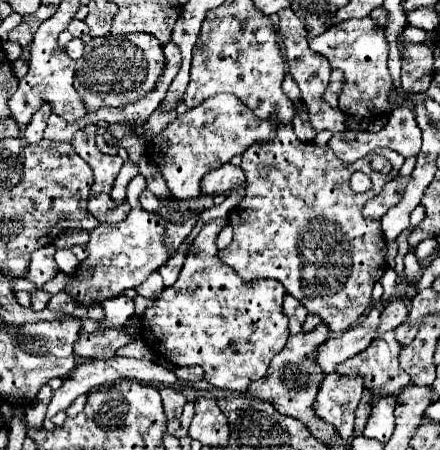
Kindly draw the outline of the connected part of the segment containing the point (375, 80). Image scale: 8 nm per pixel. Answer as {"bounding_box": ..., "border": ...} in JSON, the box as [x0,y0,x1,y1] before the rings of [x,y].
{"bounding_box":[309,17,405,121],"border":[[[371,17],[337,23],[331,29],[327,29],[323,35],[311,39],[309,47],[315,53],[327,57],[333,69],[341,69],[345,73],[345,87],[339,95],[339,109],[345,115],[373,121],[381,115],[391,113],[393,109],[397,109],[397,105],[403,103],[405,95],[401,89],[397,89],[397,101],[393,105],[391,101],[387,101],[393,89],[393,79],[389,77],[389,69],[387,69],[389,47],[385,45],[383,27],[379,27],[377,21],[373,21]]]}

